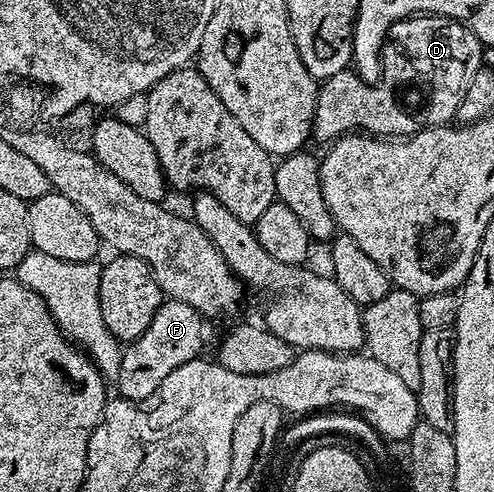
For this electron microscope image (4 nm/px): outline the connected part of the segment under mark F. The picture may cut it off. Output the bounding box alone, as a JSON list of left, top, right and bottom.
[115,299,206,401]

